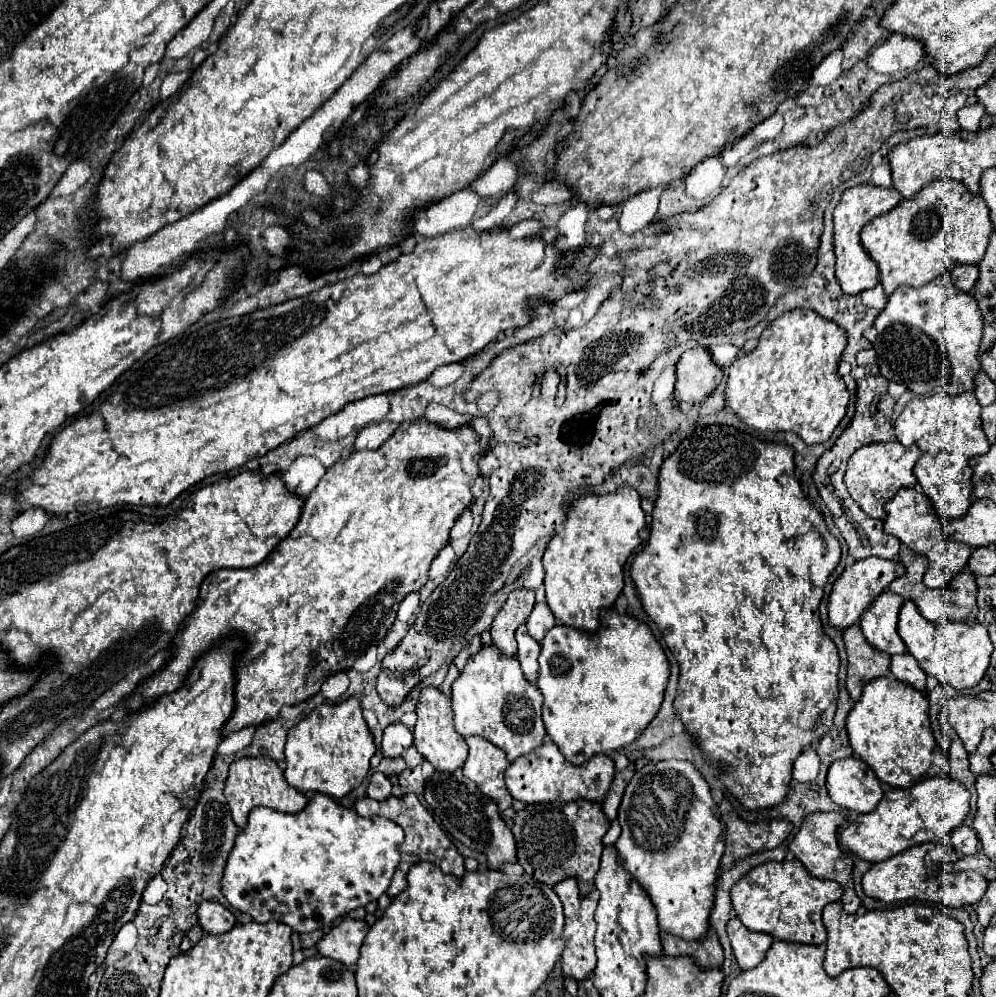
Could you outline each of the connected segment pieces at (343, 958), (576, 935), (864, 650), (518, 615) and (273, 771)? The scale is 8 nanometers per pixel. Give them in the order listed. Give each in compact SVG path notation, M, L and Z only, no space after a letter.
M344 919L336 927L332 927L316 945L318 953L330 959L336 959L344 965L354 965L358 959L360 945L364 935L368 933L366 921Z
M568 877L560 883L554 885L554 891L558 893L562 905L564 905L564 939L566 939L566 947L562 953L562 971L564 975L582 981L586 975L590 975L596 967L596 953L594 953L594 933L596 933L596 923L594 923L594 909L598 905L598 891L592 889L586 897L580 897L578 893L578 885L574 877Z
M854 623L846 631L842 631L842 637L846 643L846 655L848 655L846 689L852 697L852 701L858 701L862 695L862 689L868 681L888 675L890 655L874 649L862 635L858 623Z
M518 589L508 595L506 603L494 617L494 623L490 629L492 641L504 655L508 655L508 657L516 655L514 631L518 625L522 625L528 619L532 607L534 607L534 591Z
M244 757L244 759L234 761L230 765L224 795L226 795L228 807L230 807L232 819L238 827L244 827L248 813L254 807L270 807L270 809L276 809L282 813L300 813L308 803L308 797L304 793L296 791L294 787L290 787L284 779L282 769L276 765L274 759L268 759L268 757Z

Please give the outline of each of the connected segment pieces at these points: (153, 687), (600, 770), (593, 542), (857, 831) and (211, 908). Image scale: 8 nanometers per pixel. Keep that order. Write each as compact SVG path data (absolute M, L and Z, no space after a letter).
M416 419L416 421L410 421L410 425L406 429L396 429L392 433L392 437L384 445L380 445L378 449L374 449L374 451L356 451L352 455L352 459L348 459L346 463L336 461L326 471L326 475L320 479L316 489L306 497L306 503L302 507L302 517L300 517L298 525L272 551L272 561L264 559L260 565L250 567L250 569L220 569L220 571L210 573L204 579L204 583L200 587L200 599L198 599L198 605L194 609L194 613L182 623L178 635L174 637L174 655L172 655L170 663L158 675L154 675L152 679L138 685L136 693L142 693L146 697L146 703L150 703L158 695L176 691L178 687L182 687L182 683L184 683L190 667L194 665L196 657L200 653L204 653L206 647L212 647L212 641L218 641L224 635L234 635L236 633L236 635L240 635L240 637L244 637L248 641L248 649L246 649L244 655L240 655L240 667L238 667L240 677L236 679L236 709L232 713L232 719L228 719L228 723L224 725L224 731L222 731L224 735L228 735L230 731L248 727L248 725L262 725L262 723L266 723L270 719L276 719L284 705L294 705L294 703L300 703L300 701L306 701L306 699L314 697L320 691L322 683L330 675L334 675L338 671L348 671L354 665L354 661L360 655L366 653L366 649L370 645L376 645L378 641L382 641L386 637L386 633L390 631L390 627L392 627L392 623L396 619L394 611L398 613L398 607L400 607L402 599L406 597L406 593L418 591L428 581L428 569L430 569L432 559L440 553L440 549L446 547L446 543L450 539L450 529L454 527L454 521L474 501L474 495L472 495L470 487L480 477L480 467L478 467L476 459L484 457L486 453L488 453L488 445L482 443L482 439L476 433L476 429L472 427L472 423L470 425L460 425L456 429L446 429L446 427L440 427L438 423L430 423L426 419Z
M544 741L540 747L516 759L506 771L506 787L510 795L522 803L544 803L544 801L602 801L614 779L614 761L608 755L594 755L582 765L572 765L560 755L552 741Z
M620 487L606 495L582 495L566 513L564 529L556 533L542 557L546 577L546 603L554 617L588 633L600 627L598 611L614 605L624 587L622 565L642 543L640 529L646 527L640 495L632 487Z
M940 775L922 779L910 789L888 789L872 813L858 815L840 833L840 843L850 853L870 863L884 861L914 845L928 842L950 845L952 841L956 853L974 855L980 851L980 841L970 827L962 825L970 809L968 799L970 793L962 783L956 783L952 777L940 777Z
M202 901L196 909L196 915L198 915L198 925L204 929L204 933L210 935L220 935L224 931L230 931L236 923L236 917L226 907L214 901Z

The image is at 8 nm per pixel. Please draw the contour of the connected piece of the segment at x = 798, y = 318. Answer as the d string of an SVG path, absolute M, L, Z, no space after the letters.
M792 309L774 319L754 351L740 355L728 371L726 405L756 431L794 431L806 445L830 439L848 405L848 389L838 375L846 331L810 309Z

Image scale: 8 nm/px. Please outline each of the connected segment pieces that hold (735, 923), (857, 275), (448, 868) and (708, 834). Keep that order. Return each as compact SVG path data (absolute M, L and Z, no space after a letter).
M740 919L728 921L728 937L730 937L730 943L732 943L740 969L756 967L764 959L770 945L774 943L772 935L750 931L742 925Z
M870 183L854 185L842 193L842 199L834 209L834 255L836 255L836 279L844 293L856 295L866 289L872 289L878 283L876 261L862 247L860 231L868 221L894 209L900 201L902 201L902 195L894 187L882 189L882 187L876 187Z
M402 795L402 797L388 797L384 801L372 801L370 797L362 797L354 803L354 809L358 815L362 817L372 817L372 815L382 815L394 823L398 823L404 829L406 835L406 847L400 847L400 865L398 871L392 877L392 883L388 887L388 895L396 897L400 891L404 891L406 885L406 873L408 869L418 863L418 861L430 861L434 865L438 865L442 869L442 873L450 873L454 877L462 877L466 873L464 869L464 857L456 851L456 847L452 845L452 841L446 837L446 833L440 829L440 825L434 821L434 817L420 805L416 795Z
M658 761L648 763L634 773L630 783L626 785L618 821L622 825L622 833L616 841L616 849L622 857L624 867L636 877L636 881L650 895L656 911L660 929L678 935L682 939L698 941L708 933L710 927L710 911L714 899L714 883L718 877L720 857L724 853L724 825L716 815L718 805L710 795L708 783L696 771L690 761Z

